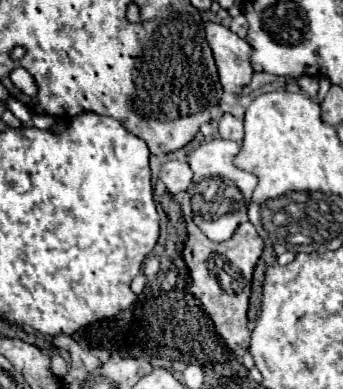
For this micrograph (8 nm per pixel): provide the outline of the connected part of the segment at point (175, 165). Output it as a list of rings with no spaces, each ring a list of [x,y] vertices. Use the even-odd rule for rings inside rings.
[[[168,160],[160,168],[160,180],[170,194],[178,194],[192,184],[192,170],[186,162]]]

